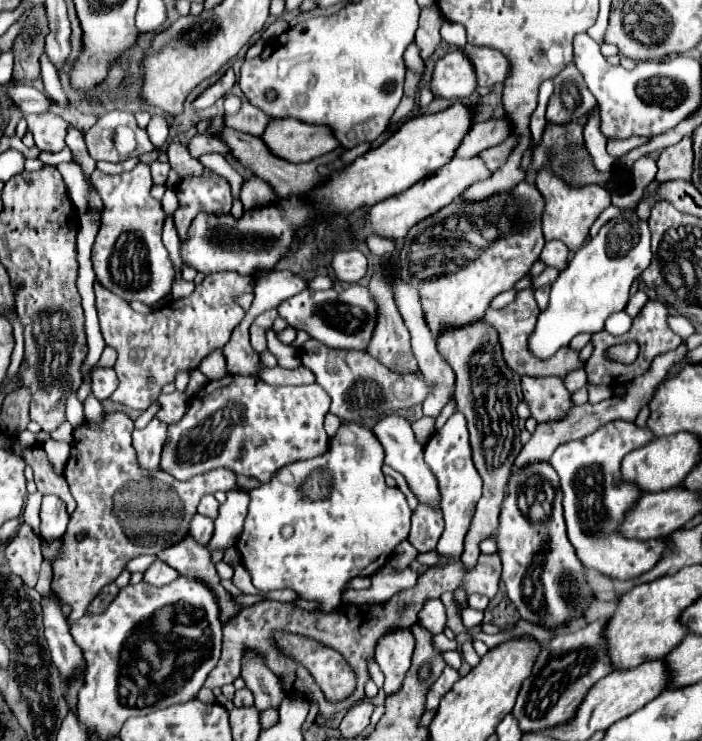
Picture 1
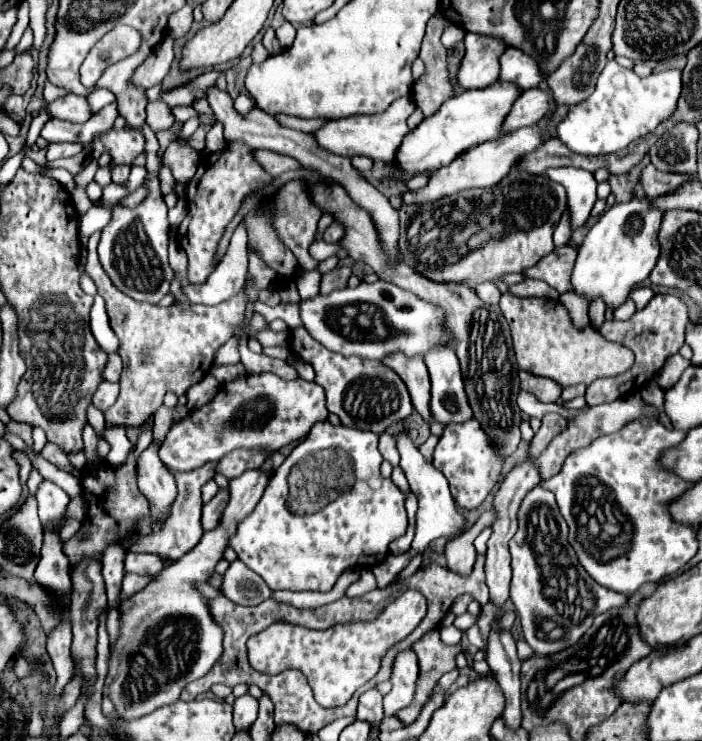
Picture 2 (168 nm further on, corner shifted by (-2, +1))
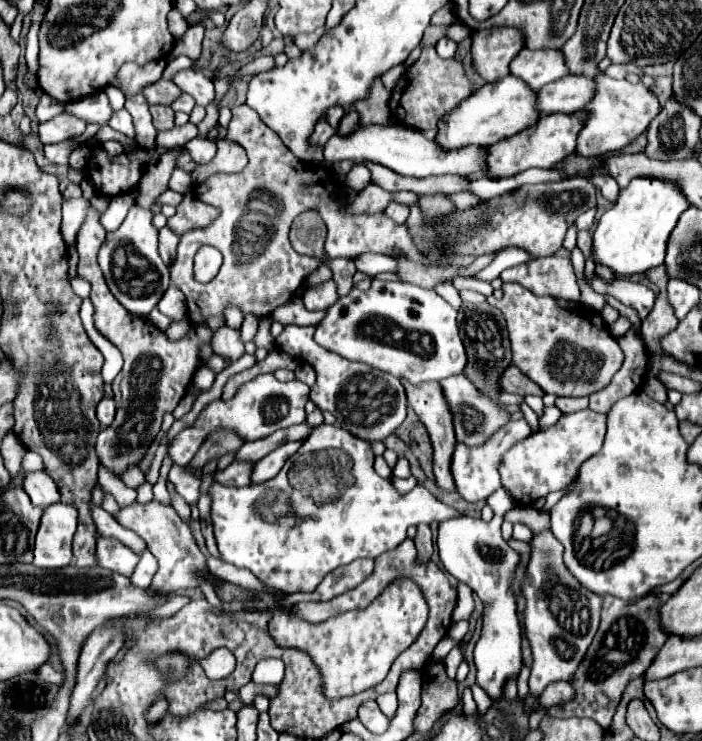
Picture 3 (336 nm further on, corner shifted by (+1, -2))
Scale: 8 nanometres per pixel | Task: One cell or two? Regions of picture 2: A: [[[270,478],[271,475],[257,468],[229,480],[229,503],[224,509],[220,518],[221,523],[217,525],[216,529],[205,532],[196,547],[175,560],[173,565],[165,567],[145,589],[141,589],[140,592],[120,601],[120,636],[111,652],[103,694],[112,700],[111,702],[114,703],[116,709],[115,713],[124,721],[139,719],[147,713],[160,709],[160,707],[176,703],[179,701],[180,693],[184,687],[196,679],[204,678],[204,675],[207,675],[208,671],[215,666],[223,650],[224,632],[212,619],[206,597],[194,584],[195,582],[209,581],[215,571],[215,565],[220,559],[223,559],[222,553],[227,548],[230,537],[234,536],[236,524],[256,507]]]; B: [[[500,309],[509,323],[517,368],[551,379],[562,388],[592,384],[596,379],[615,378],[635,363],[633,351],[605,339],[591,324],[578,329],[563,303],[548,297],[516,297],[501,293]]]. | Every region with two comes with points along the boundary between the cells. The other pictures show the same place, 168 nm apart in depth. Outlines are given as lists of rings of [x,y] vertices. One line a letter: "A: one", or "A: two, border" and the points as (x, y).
A: one
B: one

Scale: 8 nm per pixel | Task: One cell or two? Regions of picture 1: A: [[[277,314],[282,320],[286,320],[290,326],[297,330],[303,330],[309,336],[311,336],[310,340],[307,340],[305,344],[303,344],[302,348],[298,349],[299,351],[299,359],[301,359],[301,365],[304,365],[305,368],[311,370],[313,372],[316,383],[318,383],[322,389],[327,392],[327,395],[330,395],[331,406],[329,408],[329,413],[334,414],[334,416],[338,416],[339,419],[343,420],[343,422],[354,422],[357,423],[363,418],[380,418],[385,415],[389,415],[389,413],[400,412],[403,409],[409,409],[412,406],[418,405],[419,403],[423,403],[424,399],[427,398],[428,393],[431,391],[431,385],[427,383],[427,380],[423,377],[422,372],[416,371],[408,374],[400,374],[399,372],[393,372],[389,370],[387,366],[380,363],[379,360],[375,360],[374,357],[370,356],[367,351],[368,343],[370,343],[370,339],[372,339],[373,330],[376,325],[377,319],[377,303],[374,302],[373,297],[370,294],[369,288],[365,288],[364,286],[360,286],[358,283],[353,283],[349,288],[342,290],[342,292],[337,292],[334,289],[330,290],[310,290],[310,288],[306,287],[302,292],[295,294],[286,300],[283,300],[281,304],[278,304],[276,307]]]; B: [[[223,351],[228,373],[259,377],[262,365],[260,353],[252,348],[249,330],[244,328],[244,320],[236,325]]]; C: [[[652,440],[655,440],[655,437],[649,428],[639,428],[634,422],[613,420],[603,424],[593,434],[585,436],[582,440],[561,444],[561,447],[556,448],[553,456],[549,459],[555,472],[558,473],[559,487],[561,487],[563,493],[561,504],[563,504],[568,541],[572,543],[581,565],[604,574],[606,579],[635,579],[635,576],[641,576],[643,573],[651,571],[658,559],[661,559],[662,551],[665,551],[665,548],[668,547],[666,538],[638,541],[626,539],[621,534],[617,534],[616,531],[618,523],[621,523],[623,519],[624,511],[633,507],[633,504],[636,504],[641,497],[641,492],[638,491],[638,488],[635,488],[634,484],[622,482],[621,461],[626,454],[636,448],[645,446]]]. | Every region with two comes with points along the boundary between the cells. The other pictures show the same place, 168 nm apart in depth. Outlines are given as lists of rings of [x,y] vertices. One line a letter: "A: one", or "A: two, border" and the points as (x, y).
A: two, border (311, 339), (317, 339), (330, 347), (366, 351)
B: one
C: one

